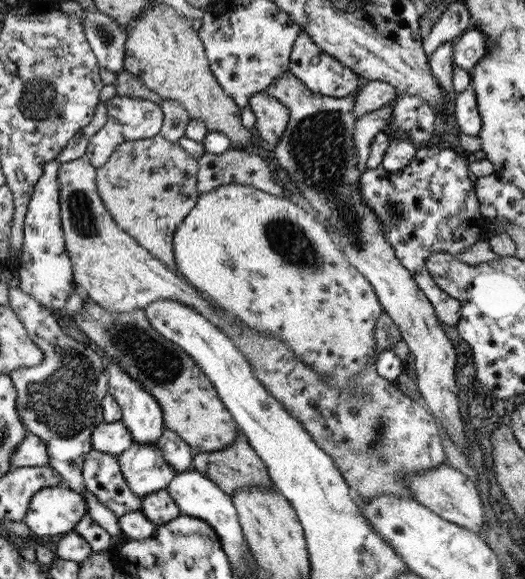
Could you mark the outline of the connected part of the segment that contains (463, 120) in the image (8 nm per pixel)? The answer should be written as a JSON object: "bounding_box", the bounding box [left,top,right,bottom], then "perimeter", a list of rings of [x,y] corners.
{"bounding_box":[456,81,482,135],"perimeter":[[[472,81],[468,87],[456,97],[456,122],[460,133],[479,135],[482,129],[482,120],[476,103],[476,93]]]}

